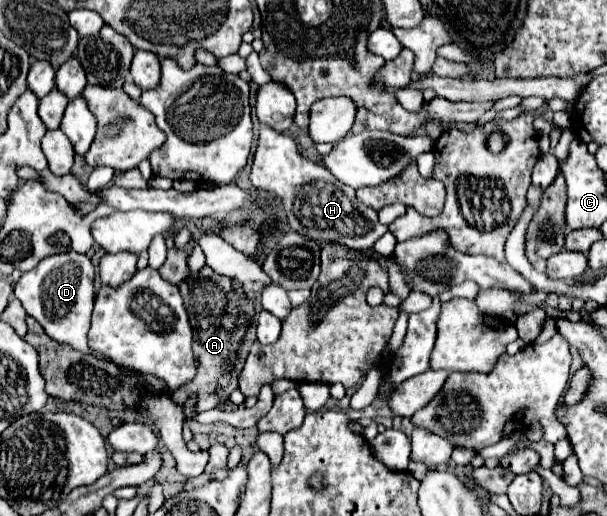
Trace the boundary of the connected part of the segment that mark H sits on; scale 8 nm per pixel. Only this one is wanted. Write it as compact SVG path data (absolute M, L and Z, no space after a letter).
M260 126L258 146L250 170L250 182L256 190L280 198L290 228L296 234L324 244L340 244L348 250L370 250L370 246L388 230L380 224L378 212L364 206L350 186L344 186L324 166L300 156L294 140L268 126Z

